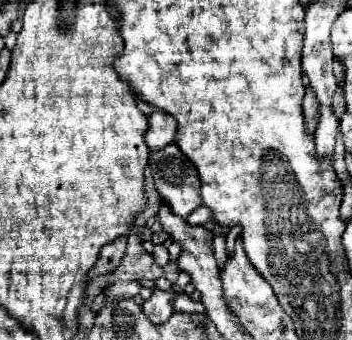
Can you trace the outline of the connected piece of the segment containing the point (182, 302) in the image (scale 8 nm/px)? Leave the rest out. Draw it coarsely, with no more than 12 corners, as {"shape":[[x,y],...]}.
{"shape":[[176,291],[178,313],[204,313],[204,305]]}

